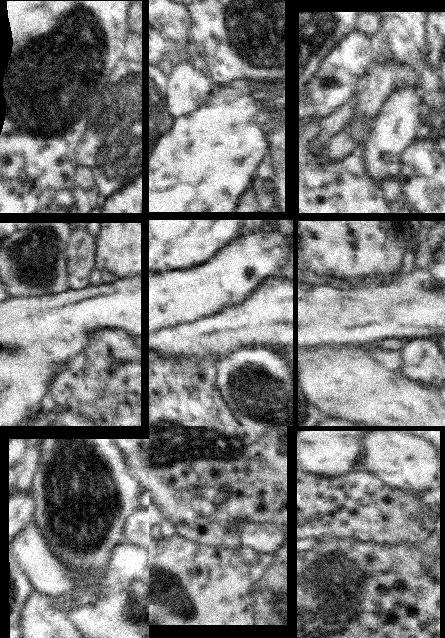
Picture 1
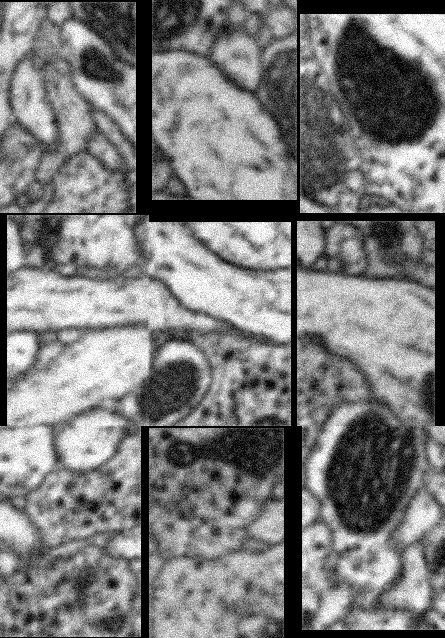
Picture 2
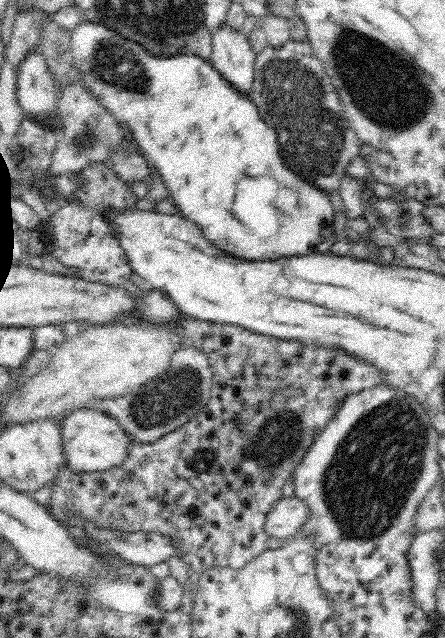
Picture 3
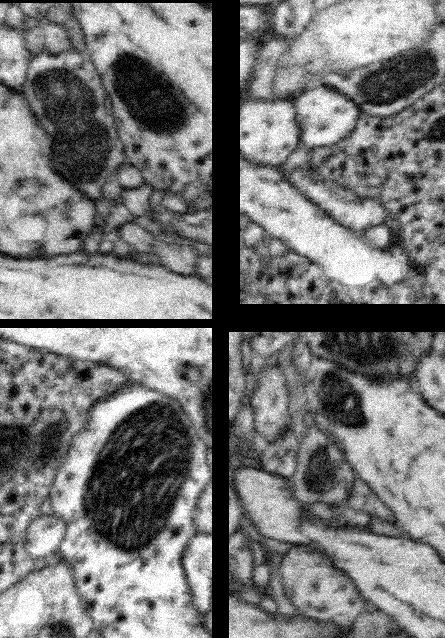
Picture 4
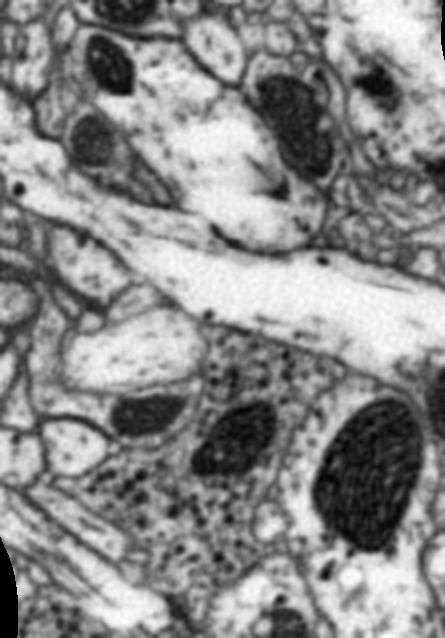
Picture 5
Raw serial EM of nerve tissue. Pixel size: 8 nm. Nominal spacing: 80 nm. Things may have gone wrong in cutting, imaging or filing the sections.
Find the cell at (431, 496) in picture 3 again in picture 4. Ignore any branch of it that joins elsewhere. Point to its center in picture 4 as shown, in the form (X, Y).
(206, 518)

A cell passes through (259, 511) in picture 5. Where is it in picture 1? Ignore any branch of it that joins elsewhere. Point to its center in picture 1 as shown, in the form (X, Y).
(147, 527)

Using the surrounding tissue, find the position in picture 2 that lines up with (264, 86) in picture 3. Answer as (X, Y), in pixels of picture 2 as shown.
(269, 77)

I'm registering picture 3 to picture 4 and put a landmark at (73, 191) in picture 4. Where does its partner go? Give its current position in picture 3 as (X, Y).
(307, 187)

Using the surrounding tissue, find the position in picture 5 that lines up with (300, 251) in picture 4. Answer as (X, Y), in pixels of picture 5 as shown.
(56, 579)

